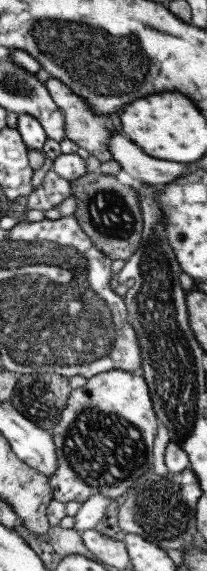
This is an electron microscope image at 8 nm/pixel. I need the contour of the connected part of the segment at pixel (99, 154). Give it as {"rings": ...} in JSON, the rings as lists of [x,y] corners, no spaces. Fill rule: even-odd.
{"rings":[[[50,77],[43,84],[45,89],[49,92],[51,100],[63,114],[65,139],[87,151],[87,153],[89,153],[90,156],[93,156],[93,158],[96,158],[99,163],[113,160],[108,143],[110,142],[109,138],[111,138],[111,134],[116,131],[109,115],[93,113],[91,107],[89,107],[83,99],[77,97],[69,88],[65,87],[55,78]]]}

